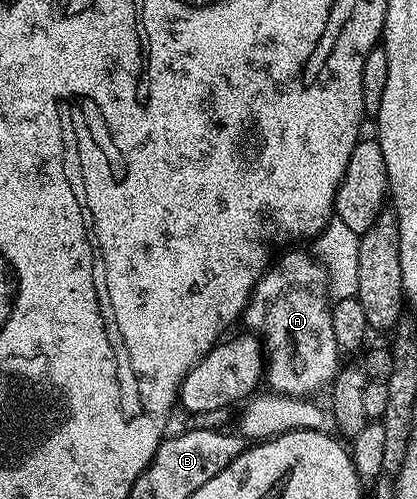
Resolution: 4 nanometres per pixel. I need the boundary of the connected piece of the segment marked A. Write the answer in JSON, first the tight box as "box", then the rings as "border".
{"box":[243,251,343,397],"border":[[[282,251],[266,267],[249,296],[249,303],[243,313],[243,324],[250,333],[259,337],[265,357],[264,383],[269,383],[268,391],[279,396],[312,397],[312,392],[321,392],[330,387],[339,375],[343,349],[335,342],[335,326],[331,326],[333,310],[329,274],[326,265],[316,255],[305,252]]]}

